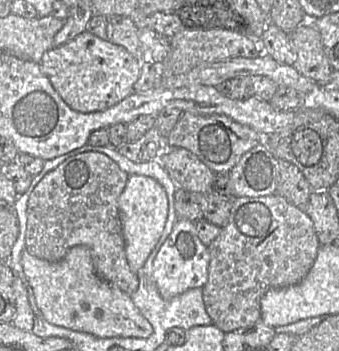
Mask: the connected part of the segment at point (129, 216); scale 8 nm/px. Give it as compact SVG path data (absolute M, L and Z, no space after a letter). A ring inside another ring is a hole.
M130 175L125 190L119 198L118 209L125 238L127 260L131 270L137 274L164 231L168 218L168 196L163 186L155 179Z

